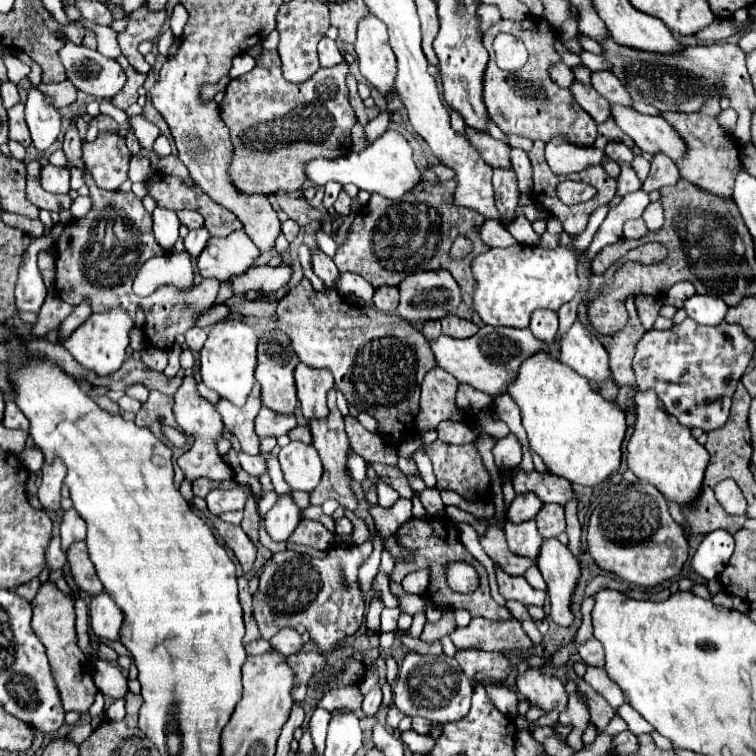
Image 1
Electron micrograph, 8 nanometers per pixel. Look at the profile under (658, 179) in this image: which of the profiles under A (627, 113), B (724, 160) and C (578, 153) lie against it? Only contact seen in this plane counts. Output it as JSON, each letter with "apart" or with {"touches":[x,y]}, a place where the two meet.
{"A":{"touches":[665,155]},"B":{"touches":[677,168]},"C":"apart"}

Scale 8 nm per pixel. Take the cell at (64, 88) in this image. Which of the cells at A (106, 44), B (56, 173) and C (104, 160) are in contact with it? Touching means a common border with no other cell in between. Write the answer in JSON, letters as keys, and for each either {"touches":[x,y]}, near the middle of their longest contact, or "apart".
{"A":"apart","B":"apart","C":"apart"}

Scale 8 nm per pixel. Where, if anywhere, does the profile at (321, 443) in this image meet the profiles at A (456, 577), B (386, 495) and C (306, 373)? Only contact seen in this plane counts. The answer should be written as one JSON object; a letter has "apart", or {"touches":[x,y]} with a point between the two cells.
{"A":"apart","B":"apart","C":{"touches":[326,406]}}

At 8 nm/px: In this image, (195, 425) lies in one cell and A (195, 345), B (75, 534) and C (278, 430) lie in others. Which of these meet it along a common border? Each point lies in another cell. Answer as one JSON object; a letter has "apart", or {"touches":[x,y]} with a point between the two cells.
{"A":"apart","B":"apart","C":"apart"}

